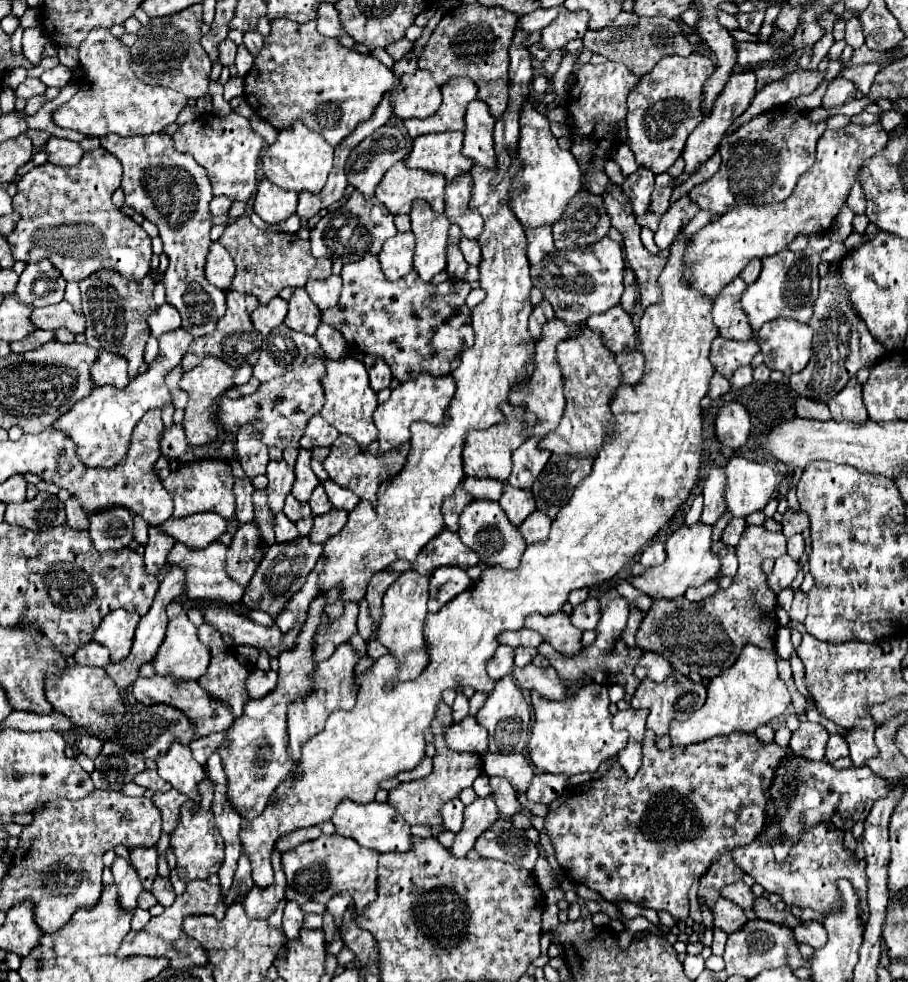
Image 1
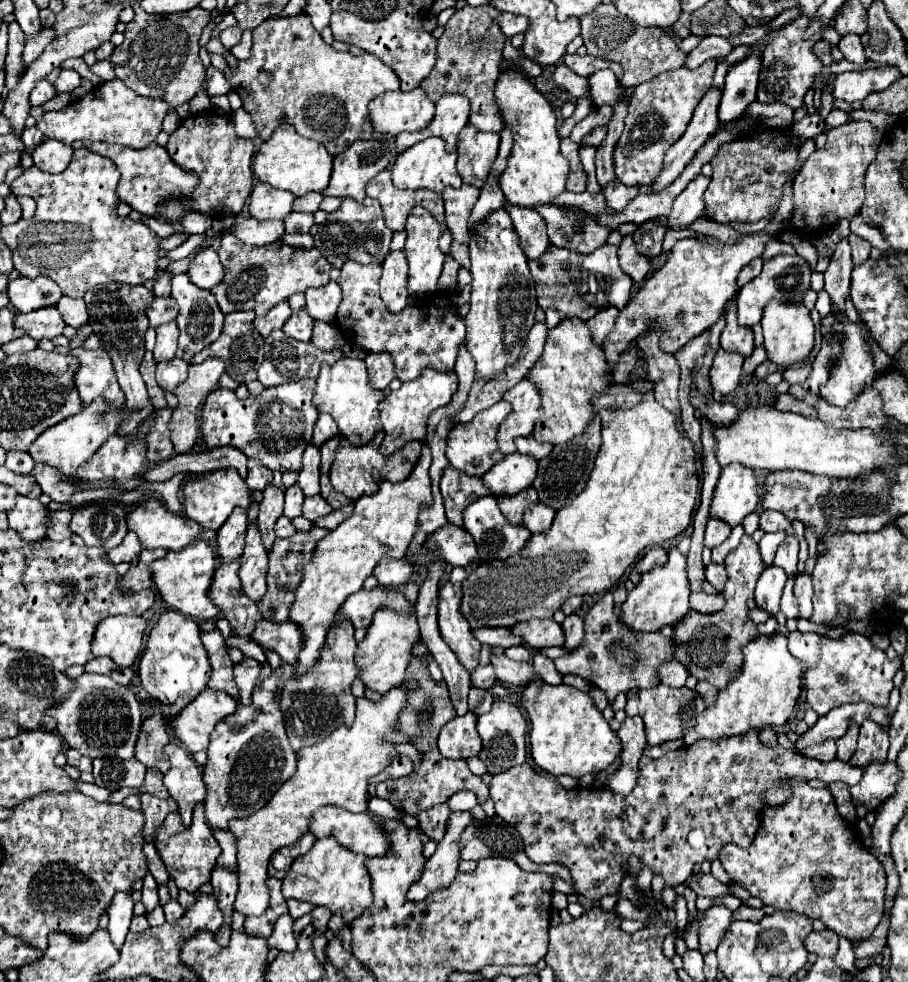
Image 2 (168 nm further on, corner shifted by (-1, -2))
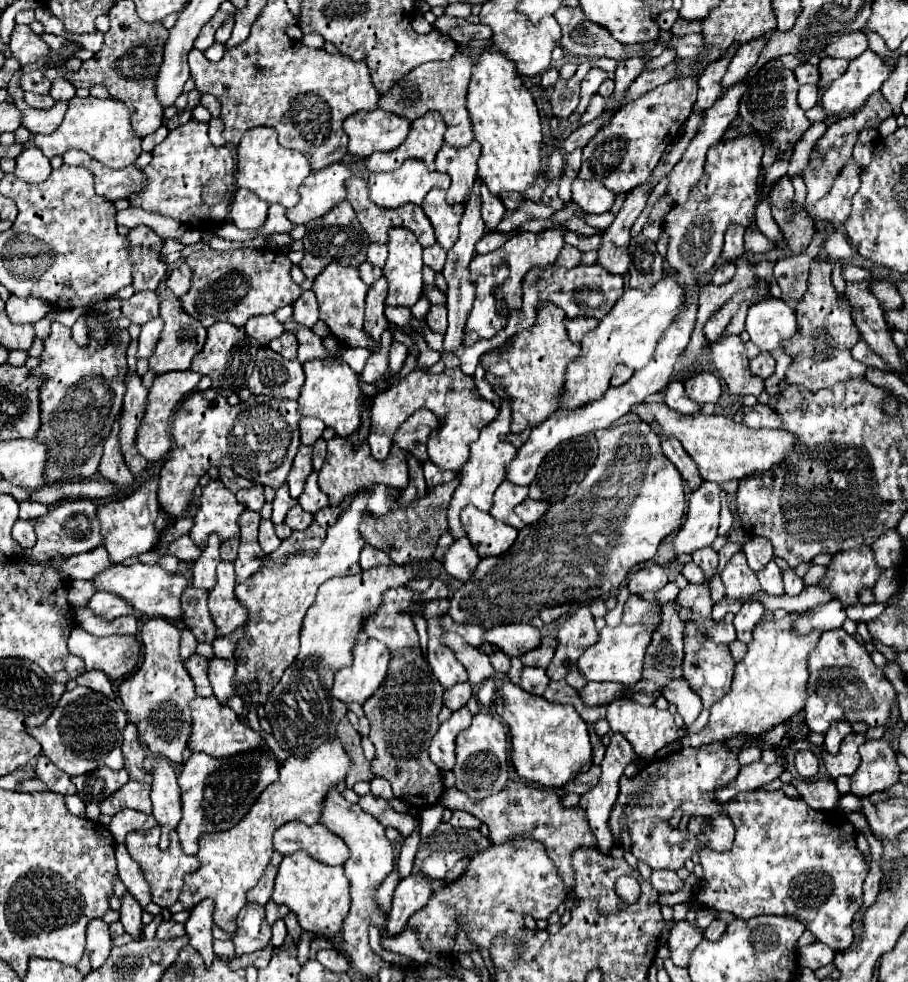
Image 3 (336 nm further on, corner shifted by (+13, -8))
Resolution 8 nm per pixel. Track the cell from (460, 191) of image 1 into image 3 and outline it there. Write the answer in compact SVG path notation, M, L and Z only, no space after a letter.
M430 190L422 202L422 210L428 216L428 220L432 222L434 228L434 236L436 242L444 248L450 250L454 246L454 242L458 240L458 224L462 220L464 214L464 206L462 204L454 204L450 206L444 198L444 190Z

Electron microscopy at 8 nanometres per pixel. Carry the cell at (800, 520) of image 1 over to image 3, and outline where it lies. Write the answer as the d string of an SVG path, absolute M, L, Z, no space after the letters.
M772 560L764 570L758 572L758 582L760 582L762 590L768 592L768 594L774 594L774 596L782 596L782 594L784 594L782 570L776 566L774 560Z

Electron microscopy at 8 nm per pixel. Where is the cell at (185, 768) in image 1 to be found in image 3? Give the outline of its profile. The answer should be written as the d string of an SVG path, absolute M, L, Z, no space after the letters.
M150 754L144 760L144 768L154 776L152 782L152 804L162 838L160 838L160 850L168 846L168 834L178 826L182 818L182 806L180 806L180 786L176 782L176 772L172 764L164 756Z

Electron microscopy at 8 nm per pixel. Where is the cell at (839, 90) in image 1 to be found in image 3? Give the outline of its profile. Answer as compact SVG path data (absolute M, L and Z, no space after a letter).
M866 50L850 62L848 70L830 84L822 96L822 106L828 116L846 114L860 108L886 82L892 64L886 64L878 54Z

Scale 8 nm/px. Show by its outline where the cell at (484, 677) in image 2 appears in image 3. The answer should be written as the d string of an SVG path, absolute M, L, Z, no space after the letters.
M470 682L456 684L456 686L452 686L452 688L448 688L444 692L444 706L450 708L452 712L460 710L462 706L466 706L466 702L468 702L470 696L472 696L472 684Z

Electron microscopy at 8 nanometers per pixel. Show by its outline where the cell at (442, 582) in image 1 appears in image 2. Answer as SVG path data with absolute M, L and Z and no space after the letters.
M450 580L442 582L438 592L438 626L444 642L454 650L458 660L472 672L478 664L480 642L472 632L464 632L468 626L466 618L460 614L462 584L452 584Z

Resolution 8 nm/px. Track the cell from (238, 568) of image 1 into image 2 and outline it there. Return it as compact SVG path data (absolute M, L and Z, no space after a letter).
M232 560L230 564L220 564L214 572L214 582L210 586L210 598L216 606L222 608L222 616L228 618L232 630L238 636L250 636L256 622L262 618L260 610L248 596L244 596L240 588L240 560Z

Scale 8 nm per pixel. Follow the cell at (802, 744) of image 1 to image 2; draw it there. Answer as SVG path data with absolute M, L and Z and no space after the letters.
M826 740L824 744L812 744L812 748L804 748L804 756L816 758L822 762L834 760L836 758L836 744L834 744L834 740Z

